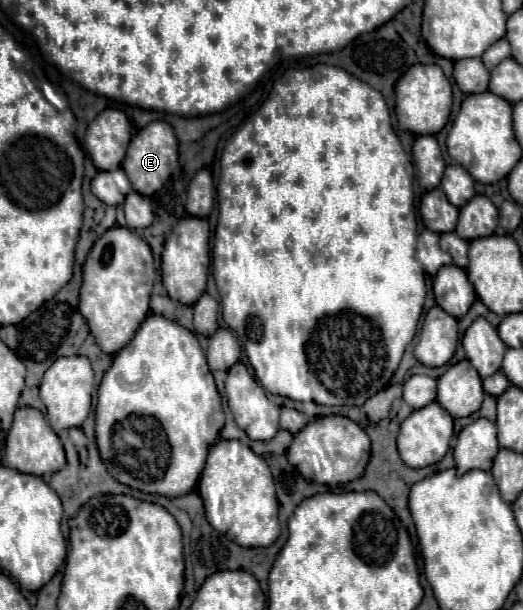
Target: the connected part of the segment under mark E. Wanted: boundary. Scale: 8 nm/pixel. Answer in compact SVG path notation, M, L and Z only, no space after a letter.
M155 120L131 138L127 156L123 160L123 170L129 176L129 182L135 192L139 192L143 196L151 196L159 188L163 188L163 184L169 180L169 176L177 168L177 156L179 156L177 154L177 138L175 138L171 124L167 124L163 120Z

